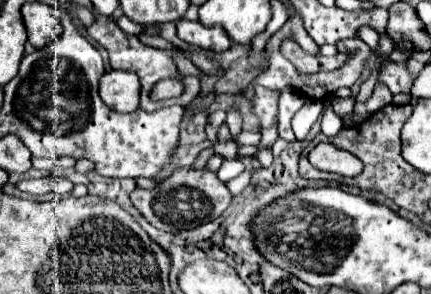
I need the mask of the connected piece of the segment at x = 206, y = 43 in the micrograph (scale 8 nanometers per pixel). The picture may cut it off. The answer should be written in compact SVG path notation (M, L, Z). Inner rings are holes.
M180 20L178 22L178 36L192 44L200 46L206 50L228 50L230 48L230 38L222 26L202 26L200 22L190 22L190 20Z

